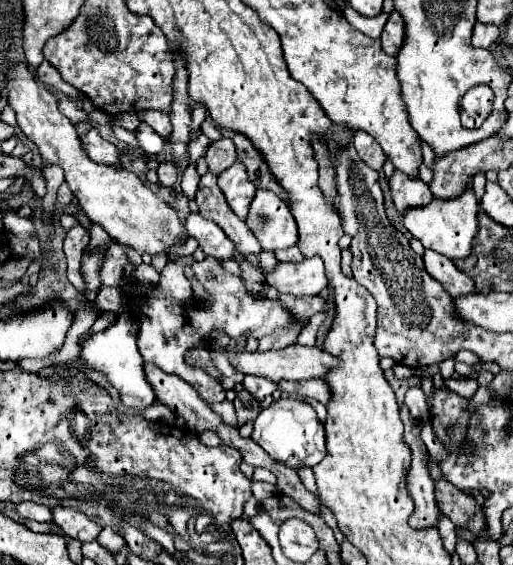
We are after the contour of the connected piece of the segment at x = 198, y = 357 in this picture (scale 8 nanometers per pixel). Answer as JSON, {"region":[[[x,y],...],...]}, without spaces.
{"region":[[[199,345],[199,347],[195,347],[193,351],[189,351],[189,353],[187,353],[187,363],[189,363],[191,367],[204,369],[212,378],[218,381],[223,379],[223,375],[215,367],[210,358],[209,347],[207,347],[207,345]]]}

